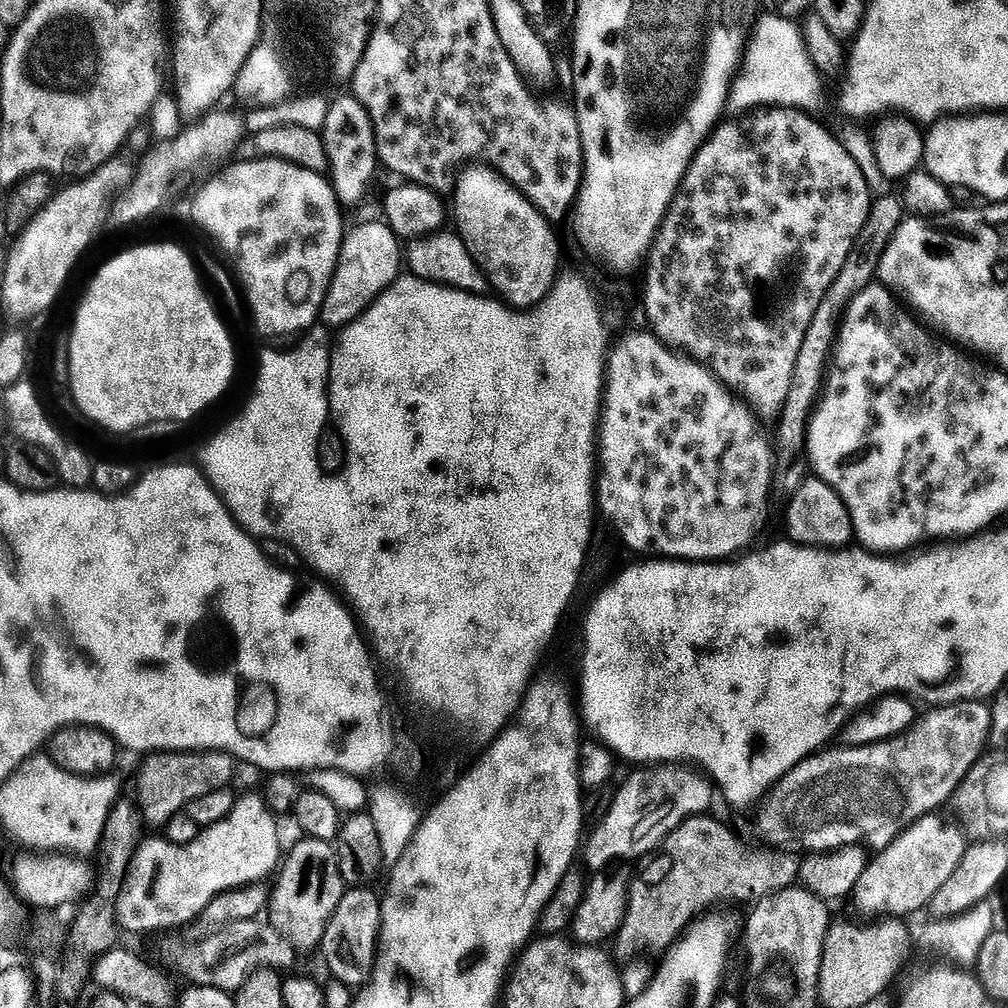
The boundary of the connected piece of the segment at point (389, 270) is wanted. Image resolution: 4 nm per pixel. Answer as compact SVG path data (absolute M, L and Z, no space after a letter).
M380 220L358 224L345 233L339 262L320 311L320 320L325 327L335 330L347 327L399 277L402 270L402 248L399 246L399 237Z

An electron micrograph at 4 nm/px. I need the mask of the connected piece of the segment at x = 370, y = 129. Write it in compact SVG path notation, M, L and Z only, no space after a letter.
M352 94L332 100L328 106L325 124L320 131L330 162L330 182L341 203L350 208L356 205L366 194L372 172L366 168L366 162L377 155L376 131L371 114L364 103Z

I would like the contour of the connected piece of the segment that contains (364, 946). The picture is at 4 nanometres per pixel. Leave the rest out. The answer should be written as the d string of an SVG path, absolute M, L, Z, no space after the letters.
M365 886L362 888L349 887L344 893L344 897L334 910L324 933L322 934L320 947L318 952L325 956L326 966L330 972L341 980L347 986L353 984L359 985L366 976L366 965L373 959L374 953L378 948L378 935L380 933L380 906L382 903L381 897L372 893L371 887Z

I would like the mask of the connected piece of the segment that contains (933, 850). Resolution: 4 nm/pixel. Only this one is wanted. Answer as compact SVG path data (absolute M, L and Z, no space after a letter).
M936 814L913 819L904 833L867 863L852 891L854 906L858 911L872 915L872 918L902 918L918 909L921 911L927 905L929 898L960 865L966 849L965 843L960 842L953 829L940 832L936 826L940 819Z

